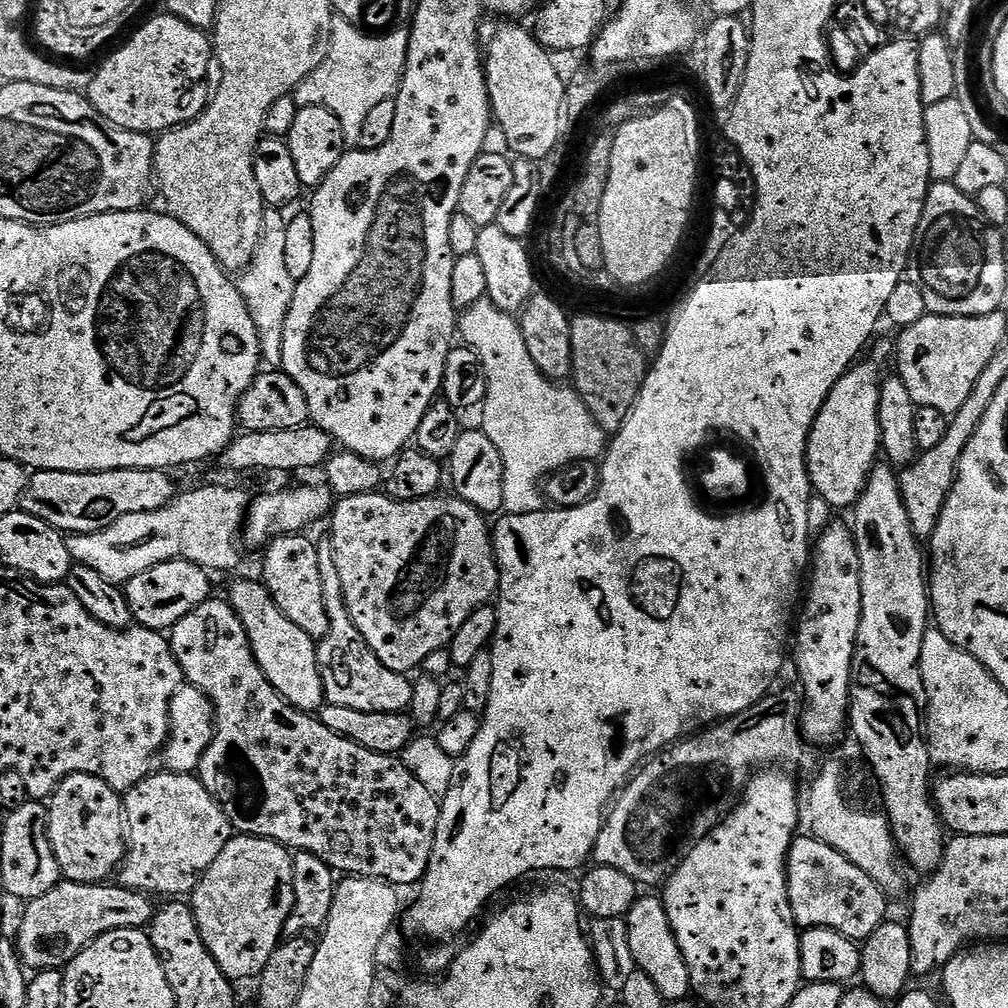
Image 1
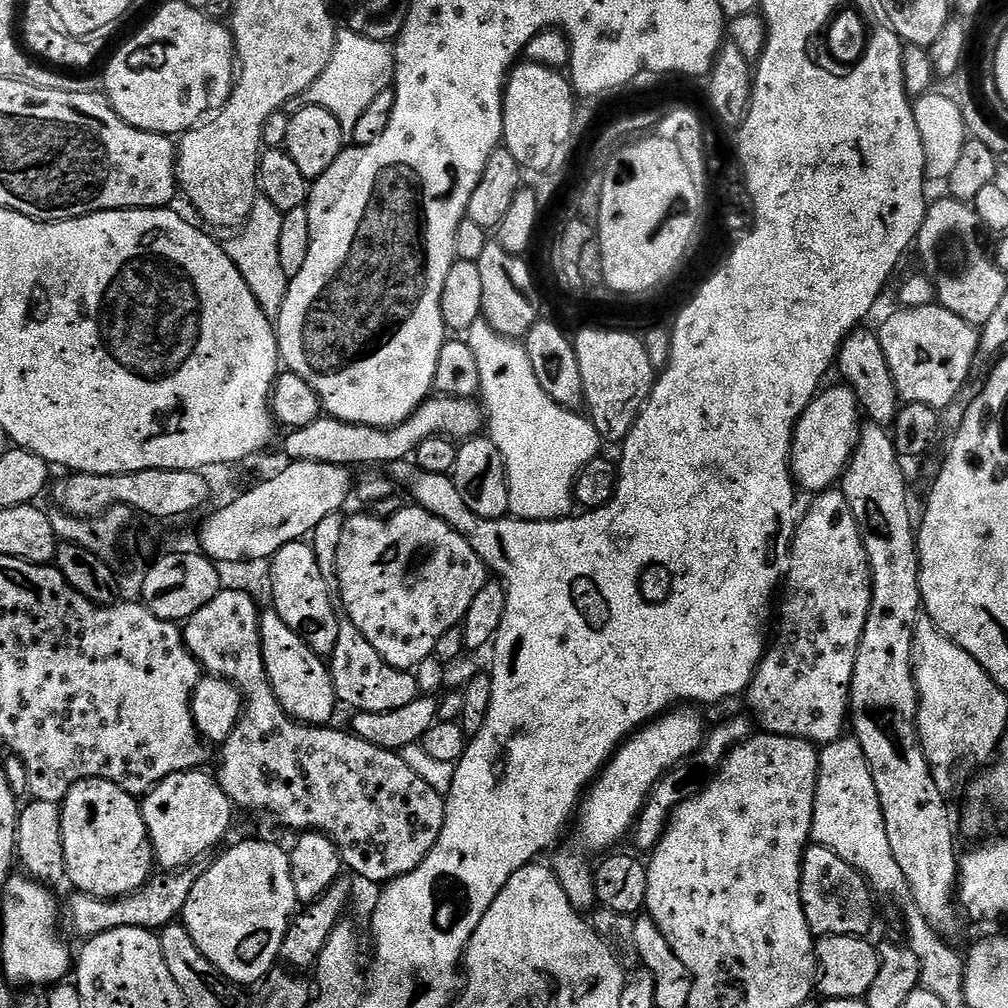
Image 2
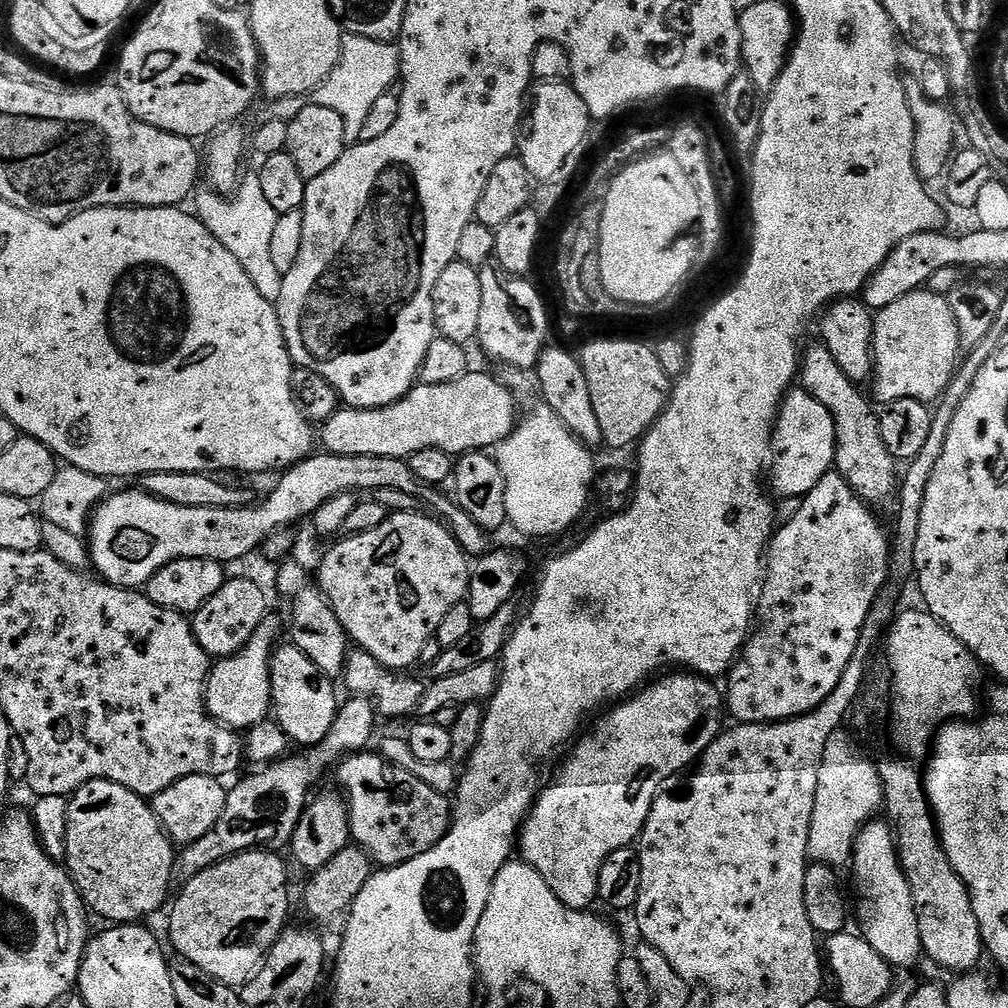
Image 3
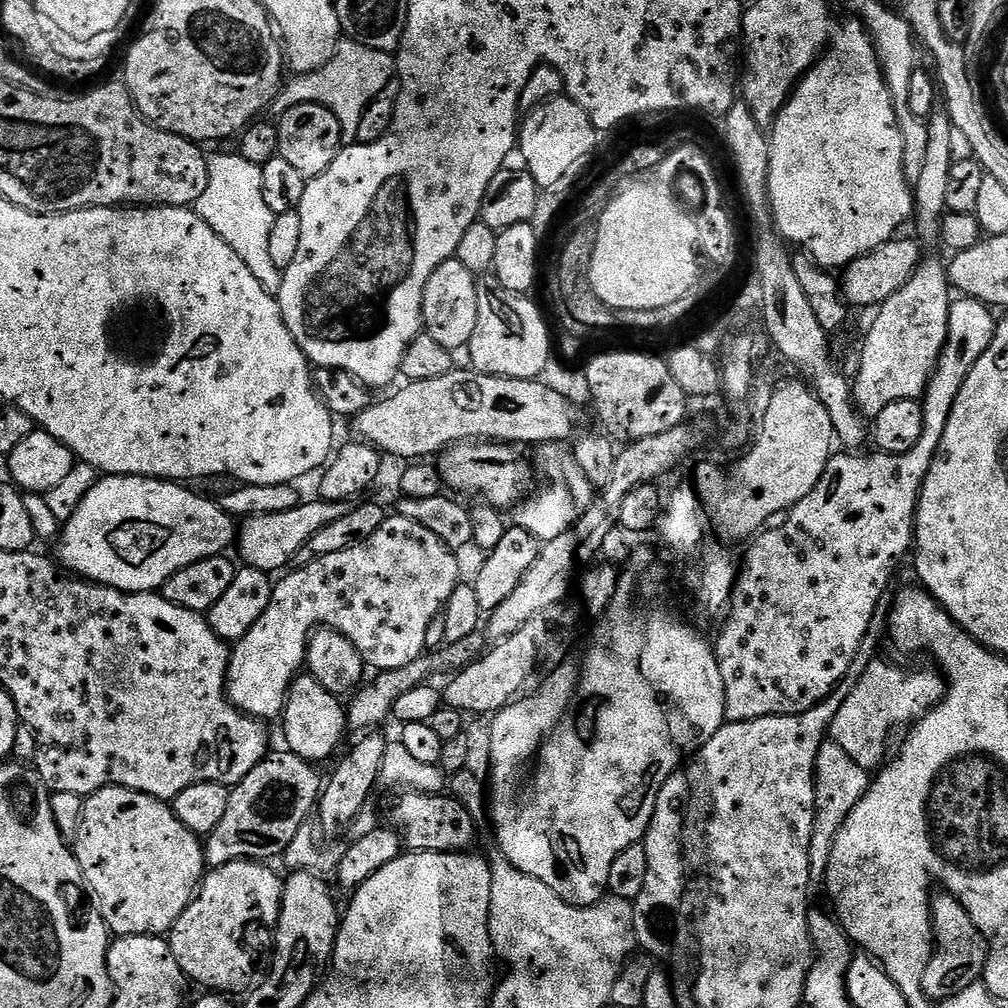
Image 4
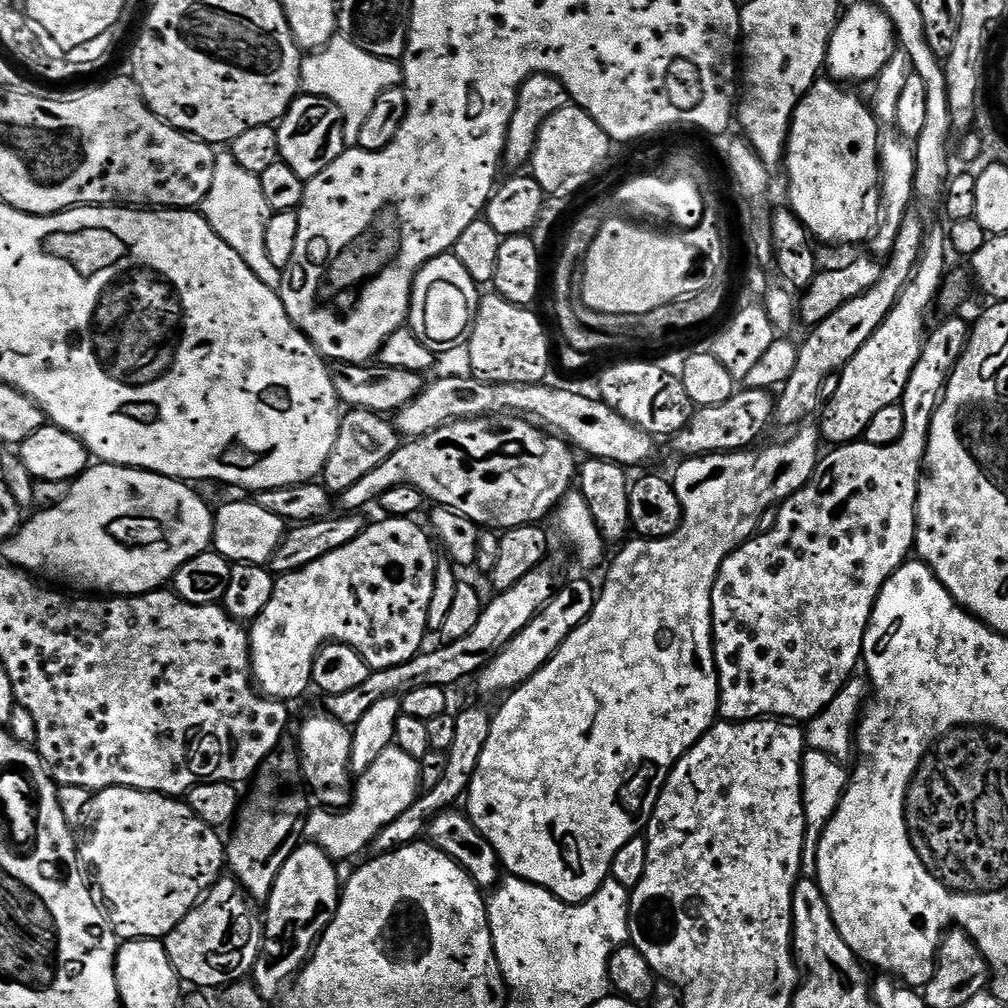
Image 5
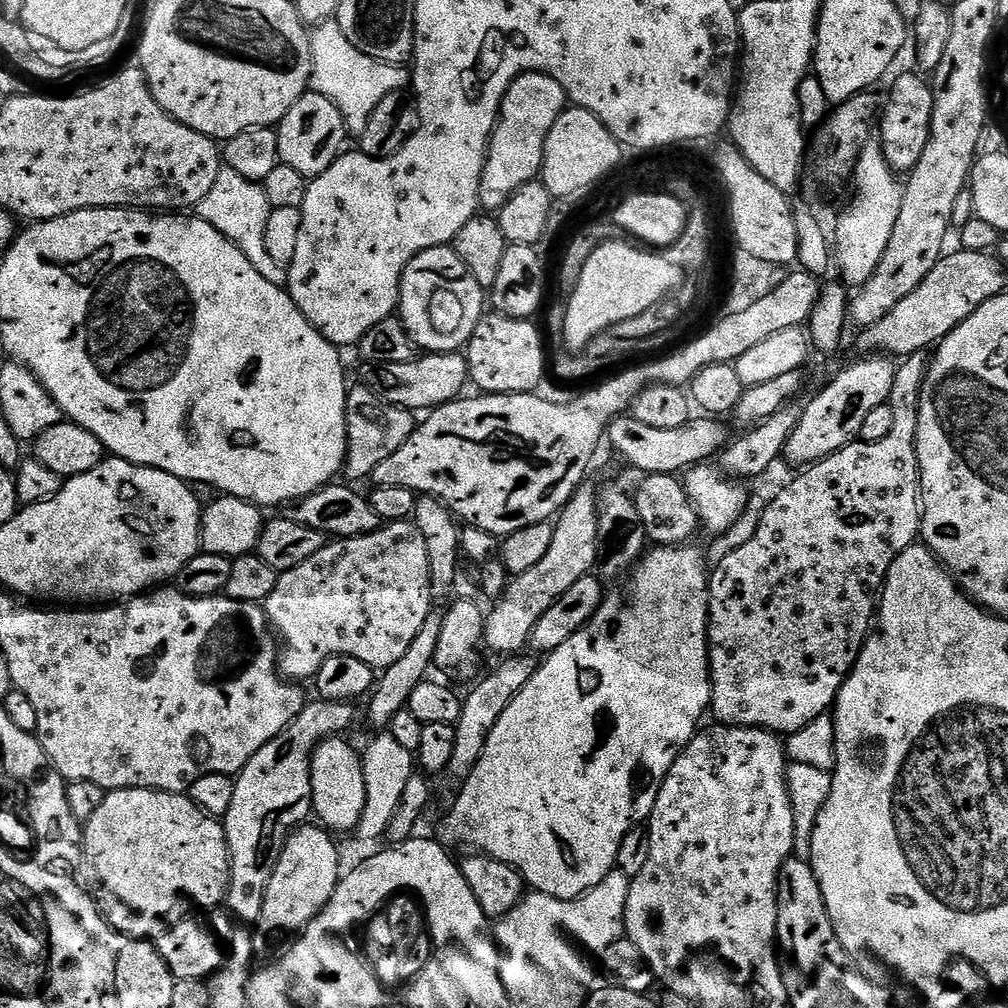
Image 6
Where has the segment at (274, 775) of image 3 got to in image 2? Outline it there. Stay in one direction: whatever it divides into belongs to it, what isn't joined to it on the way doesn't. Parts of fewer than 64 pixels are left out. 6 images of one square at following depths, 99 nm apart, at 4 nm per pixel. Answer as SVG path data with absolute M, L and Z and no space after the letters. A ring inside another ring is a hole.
M197 862L189 868L164 870L153 875L136 892L125 896L119 896L113 900L103 900L97 896L91 896L85 892L73 891L72 897L62 908L62 920L69 924L78 935L83 938L91 938L98 934L106 934L110 930L119 928L147 928L159 930L168 924L175 924L183 917L186 898L190 898L190 890L198 878L202 878L205 865Z

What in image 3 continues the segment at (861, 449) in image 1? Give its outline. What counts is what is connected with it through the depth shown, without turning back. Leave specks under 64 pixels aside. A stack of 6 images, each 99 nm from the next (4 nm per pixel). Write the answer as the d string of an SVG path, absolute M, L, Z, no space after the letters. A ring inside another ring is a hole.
M803 386L788 389L780 404L770 439L770 488L777 497L803 498L827 472L833 471L836 462L836 431L834 418L818 398L809 394Z

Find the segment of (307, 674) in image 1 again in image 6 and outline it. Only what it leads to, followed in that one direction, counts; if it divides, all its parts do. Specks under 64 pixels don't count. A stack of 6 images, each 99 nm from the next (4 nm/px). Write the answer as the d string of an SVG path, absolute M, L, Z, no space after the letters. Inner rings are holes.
M344 738L322 741L312 752L312 811L315 819L329 833L352 834L360 825L364 810L366 810L366 774L361 753L355 752Z

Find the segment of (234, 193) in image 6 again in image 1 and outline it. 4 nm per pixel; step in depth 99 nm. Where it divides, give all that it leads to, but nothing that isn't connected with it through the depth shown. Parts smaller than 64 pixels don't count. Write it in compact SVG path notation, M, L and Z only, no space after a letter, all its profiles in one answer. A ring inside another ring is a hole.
M265 207L264 225L260 241L254 250L254 258L246 265L238 280L246 310L250 310L250 318L254 318L254 326L258 330L260 359L268 366L282 365L282 338L286 334L286 318L290 314L290 302L294 298L297 282L290 278L290 273L286 270L288 220L284 215L281 209Z

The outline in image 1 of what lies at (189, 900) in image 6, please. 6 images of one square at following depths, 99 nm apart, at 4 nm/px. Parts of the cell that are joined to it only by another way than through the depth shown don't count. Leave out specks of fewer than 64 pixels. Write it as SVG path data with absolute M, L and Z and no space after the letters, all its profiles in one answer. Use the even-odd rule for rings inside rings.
M90 774L68 776L48 804L48 837L63 879L102 884L117 875L126 853L126 821L121 793Z

